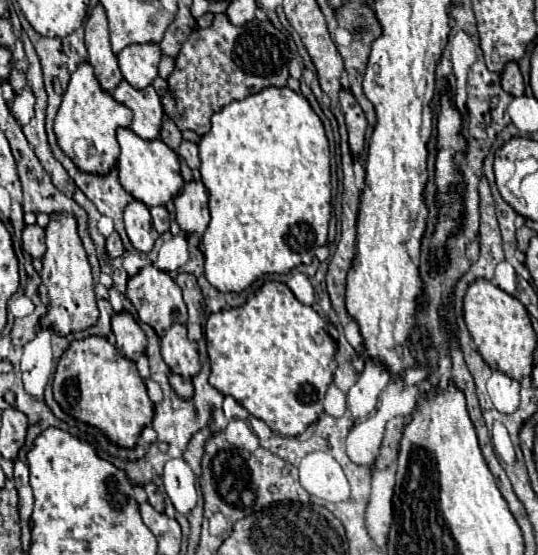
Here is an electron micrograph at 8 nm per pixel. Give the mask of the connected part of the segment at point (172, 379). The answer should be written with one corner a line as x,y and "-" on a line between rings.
171,374
171,376
169,376
169,384
171,384
171,388
177,392
177,396
183,398
183,400
189,400
189,398
193,396
193,384
191,384
191,380

